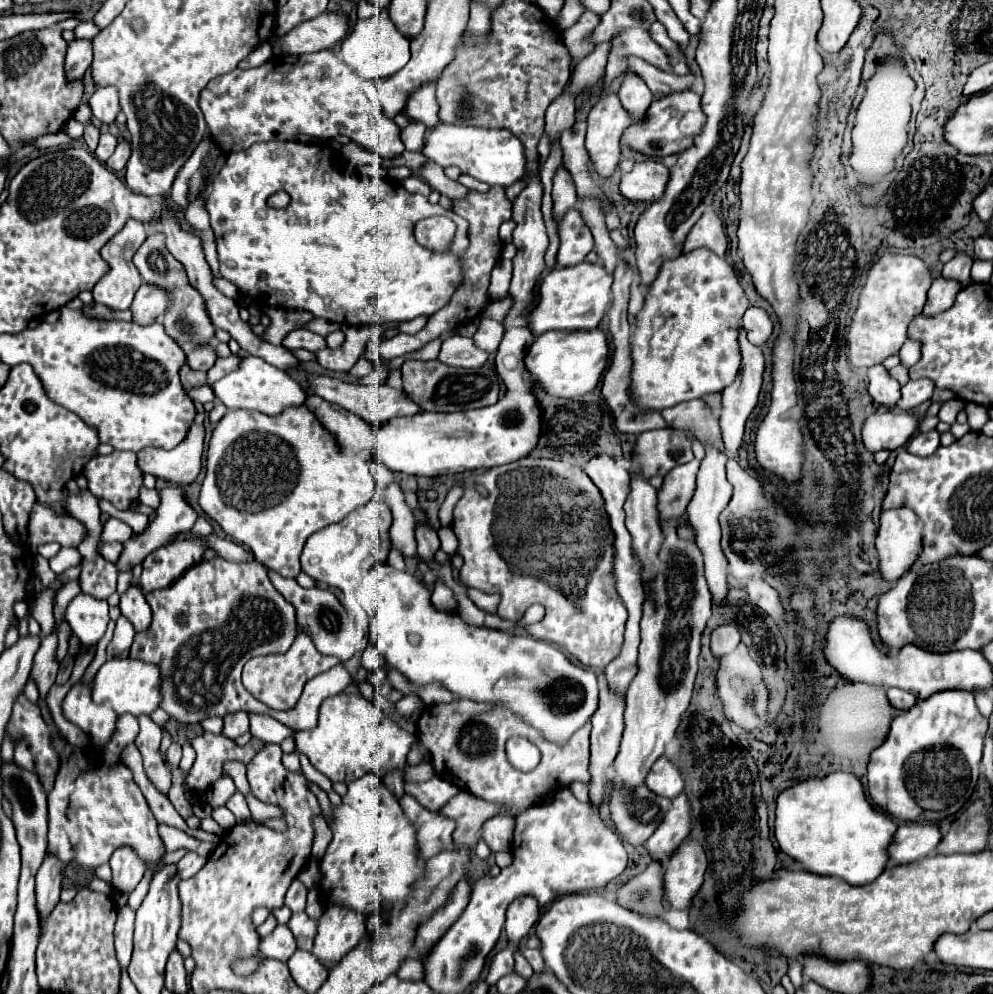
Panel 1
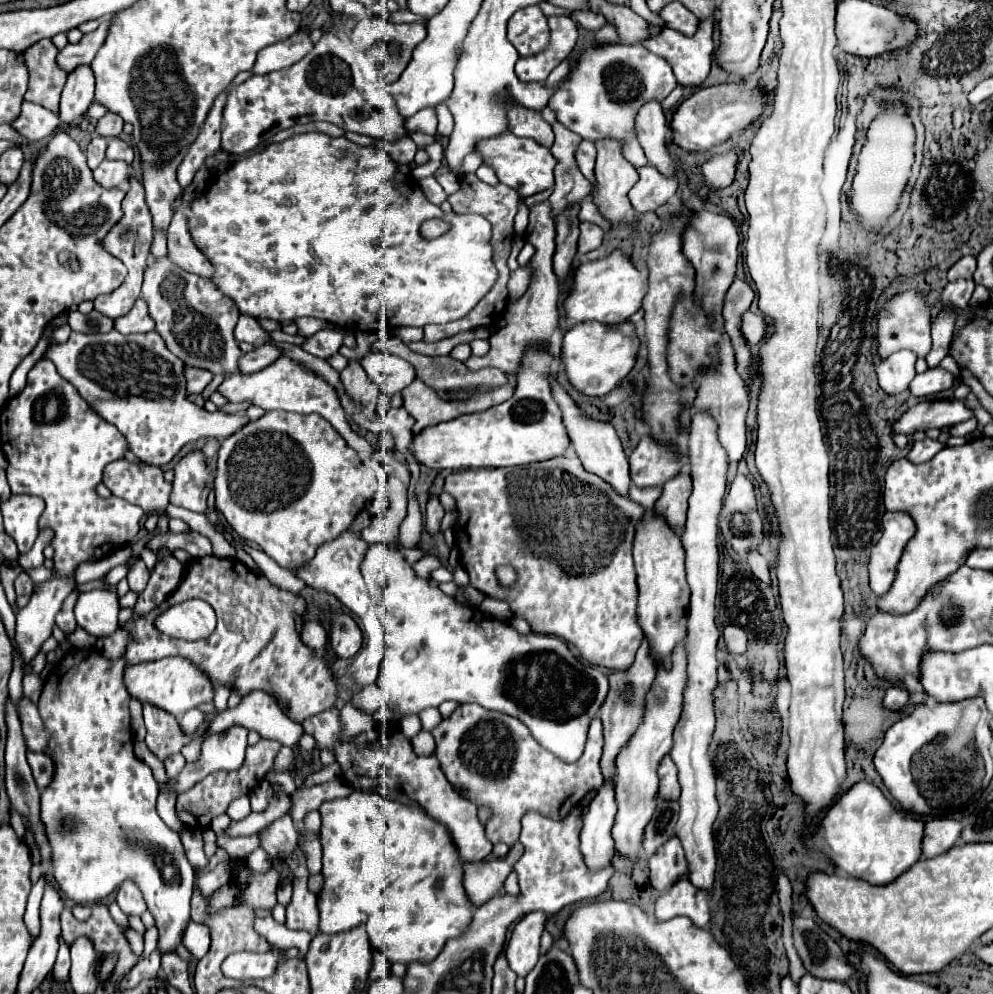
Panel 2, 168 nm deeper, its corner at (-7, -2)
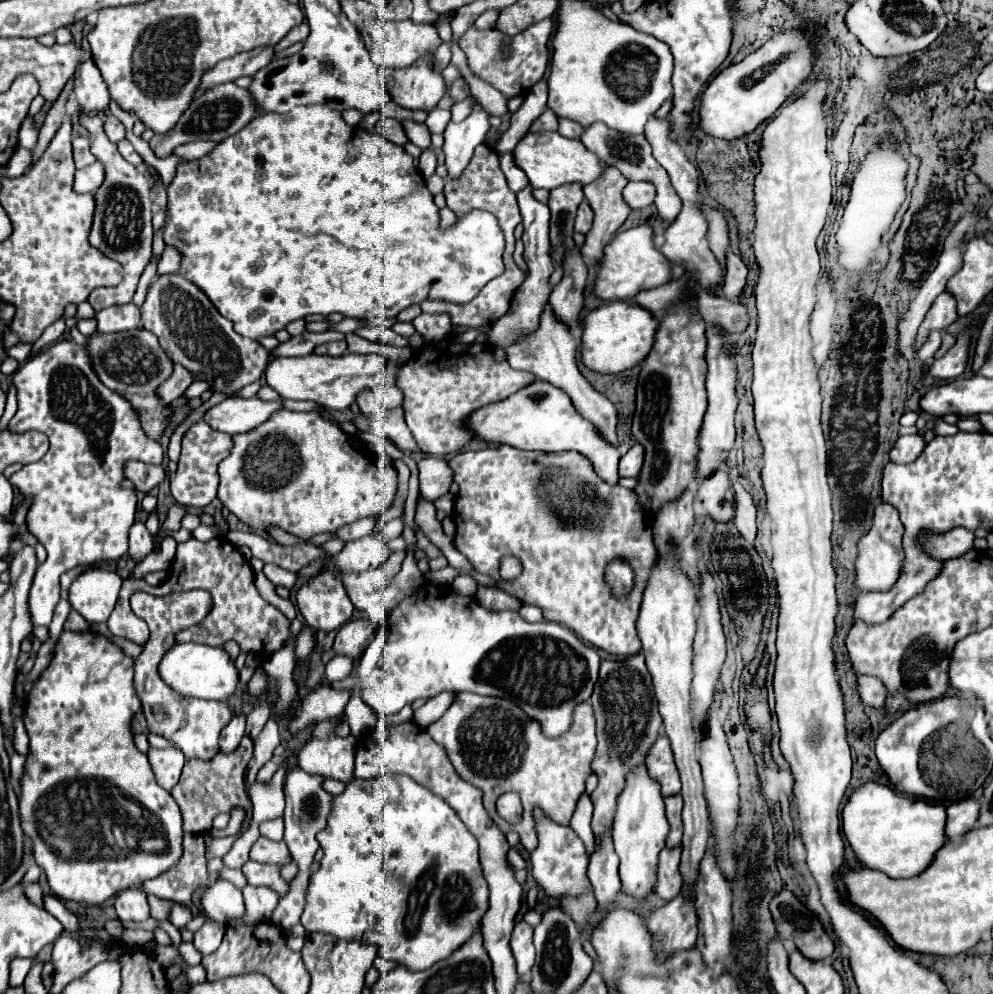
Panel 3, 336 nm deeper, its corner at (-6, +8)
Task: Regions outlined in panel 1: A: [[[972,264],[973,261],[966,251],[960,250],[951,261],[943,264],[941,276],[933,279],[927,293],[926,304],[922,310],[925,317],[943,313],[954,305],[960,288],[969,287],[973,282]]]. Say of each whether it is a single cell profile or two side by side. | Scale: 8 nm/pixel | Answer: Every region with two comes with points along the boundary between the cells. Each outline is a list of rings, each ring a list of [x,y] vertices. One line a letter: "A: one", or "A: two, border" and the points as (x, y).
A: two, border (940, 276), (953, 278), (961, 287)

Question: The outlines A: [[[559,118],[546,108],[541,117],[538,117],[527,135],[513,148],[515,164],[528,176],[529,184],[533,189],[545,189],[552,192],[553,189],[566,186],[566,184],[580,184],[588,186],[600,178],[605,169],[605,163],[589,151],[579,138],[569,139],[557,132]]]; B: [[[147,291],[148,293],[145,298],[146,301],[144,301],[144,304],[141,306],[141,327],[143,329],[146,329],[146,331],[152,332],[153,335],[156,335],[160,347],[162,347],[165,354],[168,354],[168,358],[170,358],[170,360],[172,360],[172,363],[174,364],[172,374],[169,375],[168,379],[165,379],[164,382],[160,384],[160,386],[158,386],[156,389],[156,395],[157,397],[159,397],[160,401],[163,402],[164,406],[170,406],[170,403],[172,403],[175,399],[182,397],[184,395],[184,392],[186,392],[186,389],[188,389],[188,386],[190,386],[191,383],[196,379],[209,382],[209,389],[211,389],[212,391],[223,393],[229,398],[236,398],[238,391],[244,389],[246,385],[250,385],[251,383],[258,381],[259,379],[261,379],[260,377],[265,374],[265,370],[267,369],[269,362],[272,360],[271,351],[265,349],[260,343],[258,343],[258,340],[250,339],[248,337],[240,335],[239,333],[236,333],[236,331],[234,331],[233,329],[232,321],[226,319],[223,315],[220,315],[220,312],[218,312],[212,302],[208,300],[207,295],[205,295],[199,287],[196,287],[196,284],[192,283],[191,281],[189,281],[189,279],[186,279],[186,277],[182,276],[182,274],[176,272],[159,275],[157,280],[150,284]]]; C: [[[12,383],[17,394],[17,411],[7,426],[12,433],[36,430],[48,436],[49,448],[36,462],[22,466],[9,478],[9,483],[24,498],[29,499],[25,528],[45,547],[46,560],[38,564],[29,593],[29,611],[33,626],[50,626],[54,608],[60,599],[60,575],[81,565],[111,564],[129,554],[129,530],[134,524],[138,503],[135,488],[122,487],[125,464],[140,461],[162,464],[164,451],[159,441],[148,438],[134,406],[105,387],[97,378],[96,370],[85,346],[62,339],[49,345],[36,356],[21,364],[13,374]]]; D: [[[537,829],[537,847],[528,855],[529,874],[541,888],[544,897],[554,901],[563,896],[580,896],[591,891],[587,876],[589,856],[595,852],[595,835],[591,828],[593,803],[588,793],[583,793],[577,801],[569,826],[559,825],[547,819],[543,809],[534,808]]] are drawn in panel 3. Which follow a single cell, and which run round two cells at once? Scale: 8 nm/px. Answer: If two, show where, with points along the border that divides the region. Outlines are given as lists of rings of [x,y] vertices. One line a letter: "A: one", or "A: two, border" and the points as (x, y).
A: two, border (556, 131), (542, 131), (529, 132)
B: two, border (174, 365), (178, 363), (184, 366), (196, 378)
C: one
D: two, border (568, 826), (584, 845), (585, 852), (589, 855)

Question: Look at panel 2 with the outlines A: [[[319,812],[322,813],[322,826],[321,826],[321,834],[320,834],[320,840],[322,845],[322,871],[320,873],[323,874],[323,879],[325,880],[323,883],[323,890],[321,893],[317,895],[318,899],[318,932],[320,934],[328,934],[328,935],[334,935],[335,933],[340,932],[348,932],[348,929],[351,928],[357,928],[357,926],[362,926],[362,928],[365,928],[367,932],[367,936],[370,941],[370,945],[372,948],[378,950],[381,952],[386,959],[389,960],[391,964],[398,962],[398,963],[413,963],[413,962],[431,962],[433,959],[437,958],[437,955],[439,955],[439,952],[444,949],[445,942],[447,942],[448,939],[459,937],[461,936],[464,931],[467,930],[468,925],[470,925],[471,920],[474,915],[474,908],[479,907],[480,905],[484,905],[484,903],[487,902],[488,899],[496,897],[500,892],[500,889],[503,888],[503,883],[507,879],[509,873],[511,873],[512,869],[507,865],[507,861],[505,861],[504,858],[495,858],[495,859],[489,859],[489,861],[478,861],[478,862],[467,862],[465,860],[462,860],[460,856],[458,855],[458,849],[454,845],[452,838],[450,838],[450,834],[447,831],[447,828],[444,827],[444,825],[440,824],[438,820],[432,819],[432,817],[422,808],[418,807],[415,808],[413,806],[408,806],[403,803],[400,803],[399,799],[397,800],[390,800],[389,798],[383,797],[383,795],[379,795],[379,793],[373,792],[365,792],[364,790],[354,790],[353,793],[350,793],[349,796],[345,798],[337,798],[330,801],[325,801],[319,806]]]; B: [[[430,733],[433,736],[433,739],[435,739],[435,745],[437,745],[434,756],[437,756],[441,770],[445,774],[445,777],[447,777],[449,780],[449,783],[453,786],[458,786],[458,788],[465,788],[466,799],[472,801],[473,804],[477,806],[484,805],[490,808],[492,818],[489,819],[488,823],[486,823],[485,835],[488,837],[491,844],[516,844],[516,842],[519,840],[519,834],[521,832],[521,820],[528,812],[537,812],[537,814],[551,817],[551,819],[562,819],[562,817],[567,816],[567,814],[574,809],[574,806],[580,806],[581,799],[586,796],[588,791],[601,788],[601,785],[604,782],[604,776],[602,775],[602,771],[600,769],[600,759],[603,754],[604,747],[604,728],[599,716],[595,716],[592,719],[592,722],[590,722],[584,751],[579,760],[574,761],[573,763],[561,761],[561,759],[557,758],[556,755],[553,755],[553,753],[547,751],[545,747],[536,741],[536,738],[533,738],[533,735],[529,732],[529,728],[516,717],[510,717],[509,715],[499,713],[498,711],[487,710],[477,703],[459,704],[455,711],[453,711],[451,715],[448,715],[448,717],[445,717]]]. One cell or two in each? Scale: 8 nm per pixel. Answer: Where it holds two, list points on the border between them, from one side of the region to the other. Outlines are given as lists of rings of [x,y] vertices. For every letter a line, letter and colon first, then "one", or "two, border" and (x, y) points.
A: two, border (461, 859), (459, 863), (463, 871), (462, 884), (464, 892), (467, 900), (474, 907)
B: one

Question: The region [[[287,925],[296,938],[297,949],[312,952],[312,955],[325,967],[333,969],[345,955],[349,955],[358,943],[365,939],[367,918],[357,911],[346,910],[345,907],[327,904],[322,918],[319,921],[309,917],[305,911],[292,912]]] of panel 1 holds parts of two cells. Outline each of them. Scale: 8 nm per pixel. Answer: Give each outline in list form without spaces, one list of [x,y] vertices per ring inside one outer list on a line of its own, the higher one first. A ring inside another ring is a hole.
[[[328,903],[318,922],[311,952],[329,969],[341,963],[366,938],[367,918],[357,911]]]
[[[305,911],[292,912],[287,925],[296,938],[297,949],[311,952],[319,922],[309,917]]]

